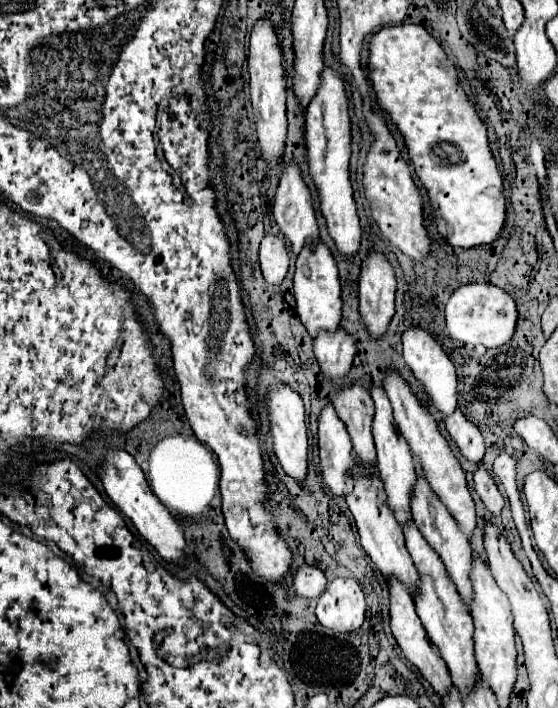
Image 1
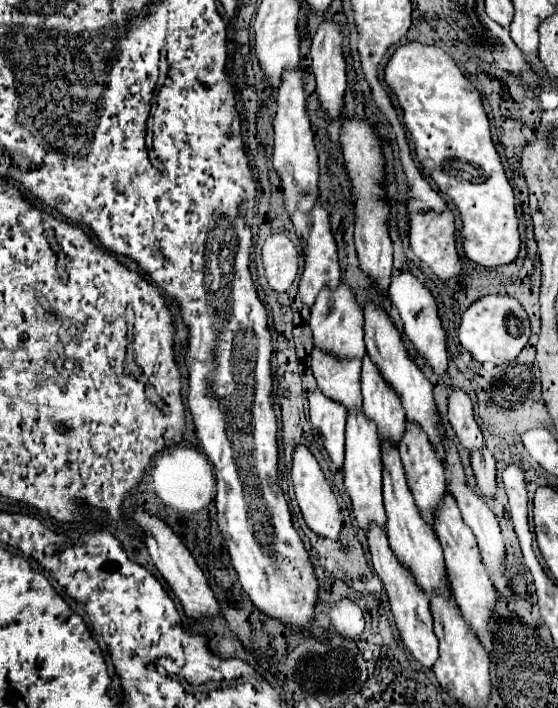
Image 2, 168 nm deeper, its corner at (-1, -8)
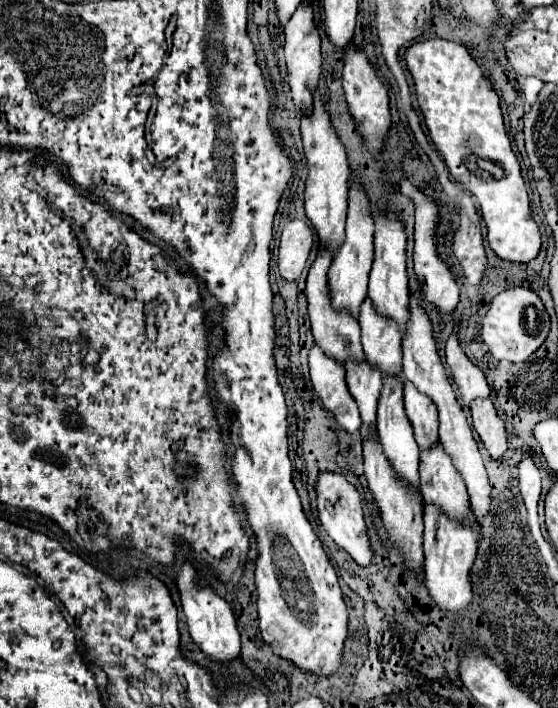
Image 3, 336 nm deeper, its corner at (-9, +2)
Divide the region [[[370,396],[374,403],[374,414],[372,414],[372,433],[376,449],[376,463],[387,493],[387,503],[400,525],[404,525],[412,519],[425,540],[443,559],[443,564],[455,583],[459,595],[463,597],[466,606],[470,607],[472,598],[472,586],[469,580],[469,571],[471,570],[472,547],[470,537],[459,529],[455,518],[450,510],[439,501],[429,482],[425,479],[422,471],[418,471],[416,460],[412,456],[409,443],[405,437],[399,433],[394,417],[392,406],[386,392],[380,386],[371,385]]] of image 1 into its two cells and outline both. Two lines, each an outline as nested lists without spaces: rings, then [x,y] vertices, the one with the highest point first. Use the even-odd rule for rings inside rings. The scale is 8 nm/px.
[[[371,385],[369,391],[374,403],[371,428],[376,449],[375,465],[378,466],[385,493],[387,493],[387,503],[399,524],[404,525],[409,519],[412,519],[411,494],[418,474],[416,460],[412,456],[409,443],[394,424],[392,406],[386,392],[382,387],[375,385]]]
[[[418,471],[415,484],[411,494],[411,513],[412,521],[419,527],[419,531],[425,540],[439,554],[443,559],[443,564],[451,577],[451,581],[455,583],[459,595],[463,597],[466,606],[470,607],[472,598],[472,586],[469,580],[469,571],[471,570],[472,561],[472,547],[470,544],[470,537],[459,529],[455,518],[451,515],[450,510],[439,501],[439,496],[436,496],[429,482],[425,479],[422,471]]]

